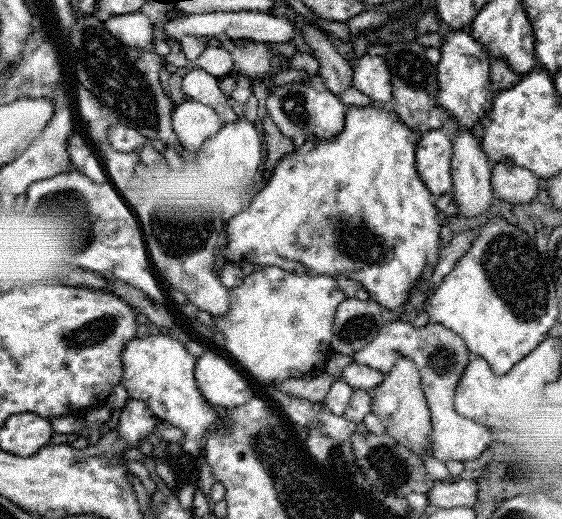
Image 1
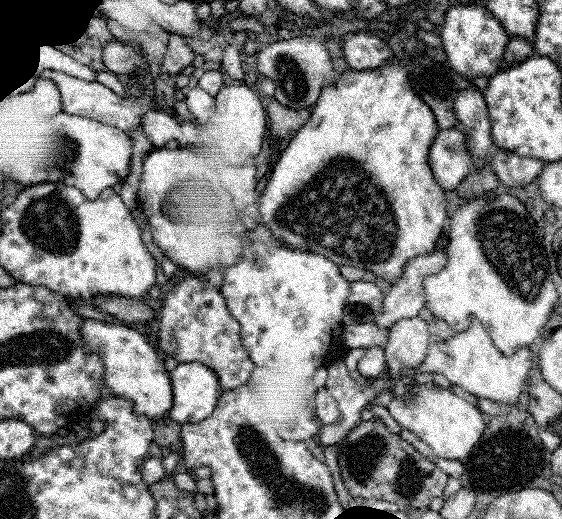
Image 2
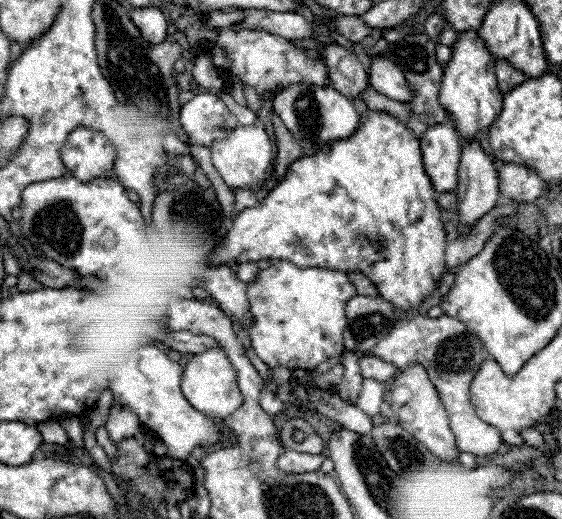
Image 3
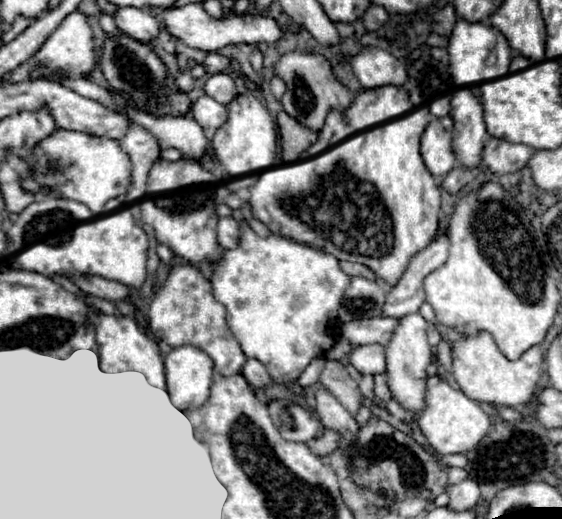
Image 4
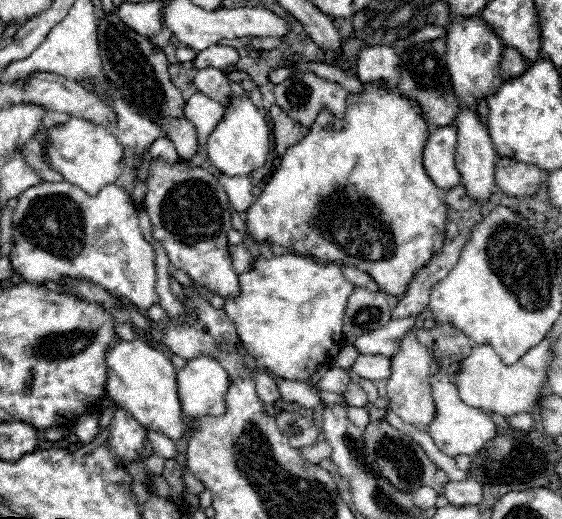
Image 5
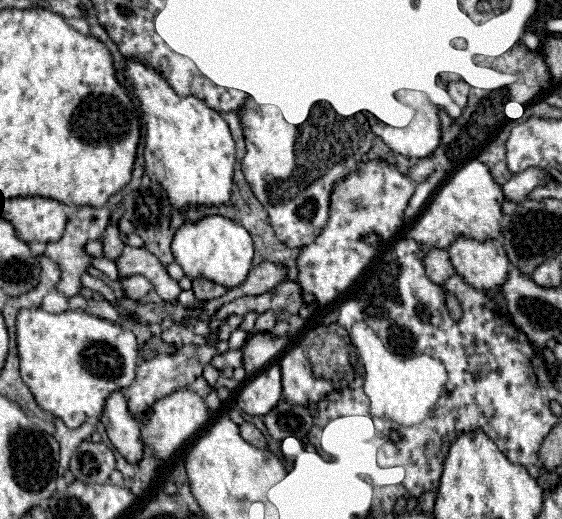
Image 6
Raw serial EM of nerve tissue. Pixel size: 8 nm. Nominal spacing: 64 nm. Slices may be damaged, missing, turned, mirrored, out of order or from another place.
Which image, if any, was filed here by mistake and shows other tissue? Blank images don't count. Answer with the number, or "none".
6

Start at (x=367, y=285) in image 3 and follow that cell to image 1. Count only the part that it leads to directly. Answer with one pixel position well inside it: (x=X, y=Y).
(x=354, y=290)

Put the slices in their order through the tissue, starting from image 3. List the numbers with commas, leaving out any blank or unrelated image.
3, 1, 5, 4, 2

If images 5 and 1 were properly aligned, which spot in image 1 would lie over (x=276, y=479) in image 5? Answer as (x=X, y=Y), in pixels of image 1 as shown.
(x=294, y=467)

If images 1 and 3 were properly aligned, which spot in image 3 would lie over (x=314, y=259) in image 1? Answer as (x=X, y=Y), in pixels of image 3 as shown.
(x=324, y=253)

